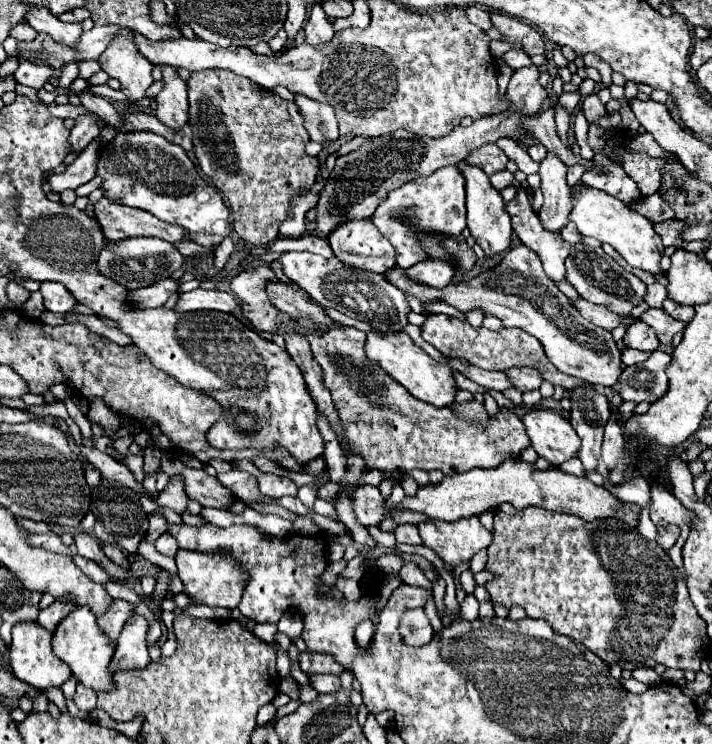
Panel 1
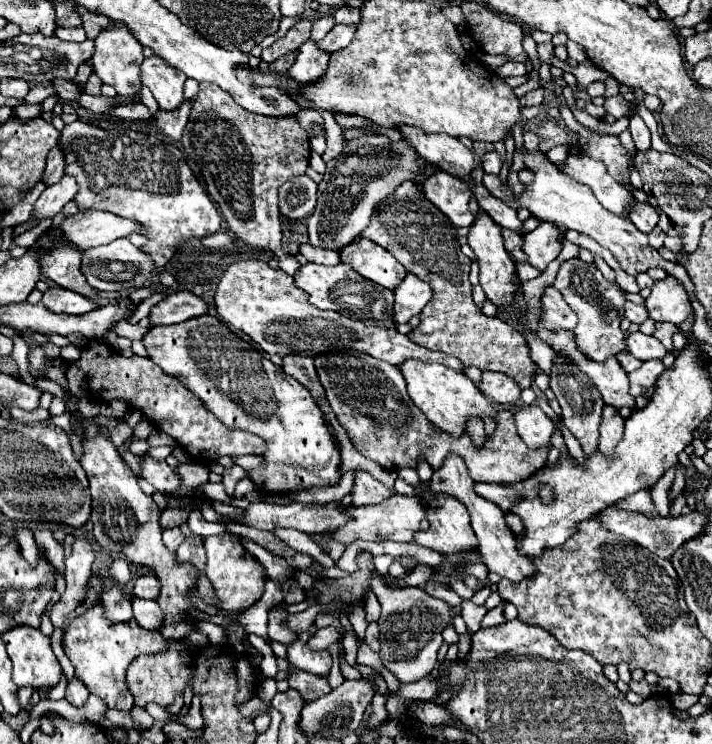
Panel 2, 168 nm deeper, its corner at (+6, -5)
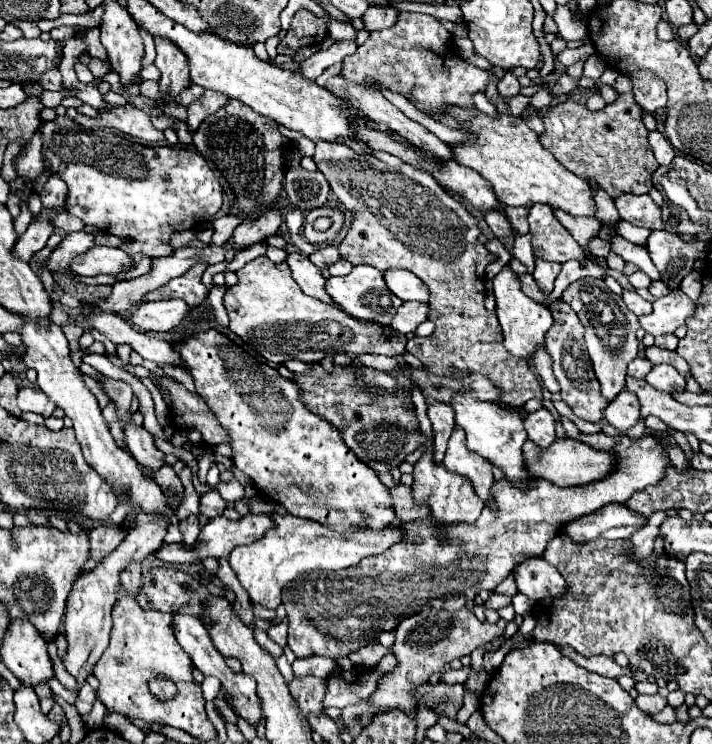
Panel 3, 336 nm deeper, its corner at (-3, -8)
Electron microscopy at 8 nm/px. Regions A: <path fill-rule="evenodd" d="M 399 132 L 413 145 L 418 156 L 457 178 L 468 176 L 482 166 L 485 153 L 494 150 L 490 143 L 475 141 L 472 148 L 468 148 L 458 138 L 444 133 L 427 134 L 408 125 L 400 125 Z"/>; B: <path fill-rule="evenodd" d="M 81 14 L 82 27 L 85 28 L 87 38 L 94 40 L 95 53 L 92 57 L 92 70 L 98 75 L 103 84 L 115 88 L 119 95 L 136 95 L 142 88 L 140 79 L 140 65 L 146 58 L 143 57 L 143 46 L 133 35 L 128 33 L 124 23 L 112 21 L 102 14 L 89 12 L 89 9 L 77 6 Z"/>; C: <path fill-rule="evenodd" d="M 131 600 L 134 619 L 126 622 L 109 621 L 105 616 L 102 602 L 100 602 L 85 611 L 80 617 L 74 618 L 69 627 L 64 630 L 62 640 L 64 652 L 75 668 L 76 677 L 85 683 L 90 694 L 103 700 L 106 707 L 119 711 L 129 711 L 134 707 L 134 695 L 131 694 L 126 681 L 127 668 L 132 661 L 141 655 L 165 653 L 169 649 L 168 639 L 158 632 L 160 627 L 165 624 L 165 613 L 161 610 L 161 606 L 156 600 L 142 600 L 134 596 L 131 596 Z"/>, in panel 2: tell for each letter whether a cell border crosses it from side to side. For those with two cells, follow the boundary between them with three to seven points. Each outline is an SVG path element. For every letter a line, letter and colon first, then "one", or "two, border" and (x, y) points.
A: one
B: two, border (125, 27), (119, 24), (109, 26), (104, 28), (93, 39)
C: two, border (133, 619), (142, 628), (157, 631)

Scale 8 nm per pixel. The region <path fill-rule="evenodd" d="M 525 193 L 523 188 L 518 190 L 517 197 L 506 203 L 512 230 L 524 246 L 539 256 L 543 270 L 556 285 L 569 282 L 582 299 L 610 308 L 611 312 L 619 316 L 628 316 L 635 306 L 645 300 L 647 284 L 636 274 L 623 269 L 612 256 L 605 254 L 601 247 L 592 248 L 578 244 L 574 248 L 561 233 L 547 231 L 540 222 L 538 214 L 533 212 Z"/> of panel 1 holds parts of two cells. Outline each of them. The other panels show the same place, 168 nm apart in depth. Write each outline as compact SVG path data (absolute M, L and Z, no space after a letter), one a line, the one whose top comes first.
M523 188L518 190L517 197L506 203L512 230L524 246L539 256L543 270L556 285L568 282L564 263L574 246L561 233L546 230L525 193Z
M578 244L570 251L564 264L567 281L582 299L610 308L615 315L628 316L635 306L645 300L647 284L636 274L623 269L612 256L605 254L601 247L592 248Z

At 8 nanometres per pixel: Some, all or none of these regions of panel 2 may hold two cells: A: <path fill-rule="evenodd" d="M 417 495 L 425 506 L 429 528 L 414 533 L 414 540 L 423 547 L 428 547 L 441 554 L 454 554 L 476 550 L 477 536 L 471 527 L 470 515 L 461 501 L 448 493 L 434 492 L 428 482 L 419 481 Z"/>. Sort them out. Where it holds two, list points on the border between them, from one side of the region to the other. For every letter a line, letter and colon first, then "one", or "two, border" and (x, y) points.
A: one

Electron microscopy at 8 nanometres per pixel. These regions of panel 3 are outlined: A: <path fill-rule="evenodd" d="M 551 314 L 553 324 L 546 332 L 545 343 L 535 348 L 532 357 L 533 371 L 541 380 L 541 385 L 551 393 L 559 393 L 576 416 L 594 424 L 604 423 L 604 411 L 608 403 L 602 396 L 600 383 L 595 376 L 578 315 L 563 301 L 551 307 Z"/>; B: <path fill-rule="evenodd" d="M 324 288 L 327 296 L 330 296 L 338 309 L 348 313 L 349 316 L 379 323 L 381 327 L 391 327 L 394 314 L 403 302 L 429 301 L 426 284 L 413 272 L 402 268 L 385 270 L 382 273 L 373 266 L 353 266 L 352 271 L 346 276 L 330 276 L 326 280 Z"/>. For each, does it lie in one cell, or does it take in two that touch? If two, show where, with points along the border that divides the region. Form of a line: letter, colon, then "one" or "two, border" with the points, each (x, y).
A: two, border (545, 343), (547, 352), (552, 360), (552, 372), (560, 388), (559, 392)
B: two, border (383, 273), (382, 277), (385, 285), (403, 301)

